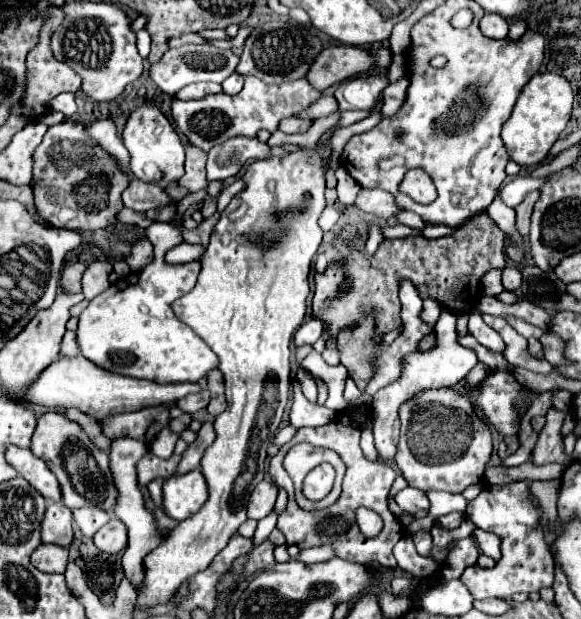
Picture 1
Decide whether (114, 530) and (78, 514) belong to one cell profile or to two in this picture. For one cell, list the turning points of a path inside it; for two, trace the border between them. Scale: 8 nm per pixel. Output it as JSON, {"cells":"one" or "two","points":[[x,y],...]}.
{"cells":"two","points":[[92,538],[93,535],[95,535],[95,533],[97,533],[97,531],[101,529],[101,527],[104,527],[107,523],[109,523],[113,515]]}

